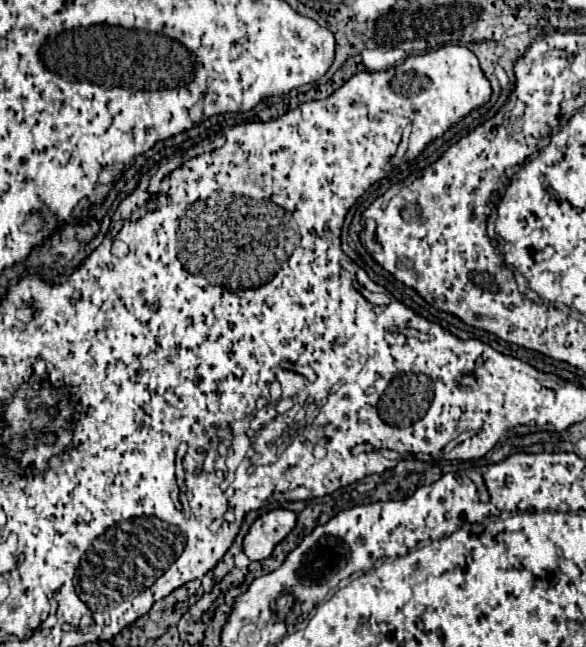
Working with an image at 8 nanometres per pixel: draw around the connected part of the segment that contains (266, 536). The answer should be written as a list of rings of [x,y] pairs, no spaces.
[[[273,510],[255,520],[249,534],[243,540],[243,552],[251,560],[265,560],[273,554],[273,548],[295,528],[297,514],[291,510]]]

